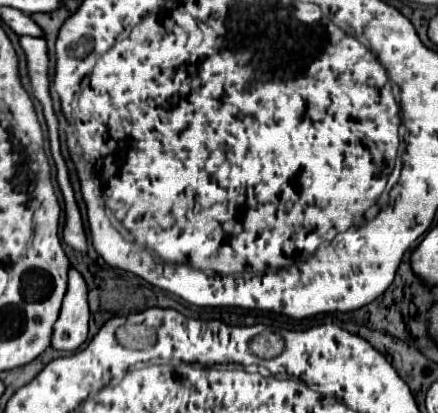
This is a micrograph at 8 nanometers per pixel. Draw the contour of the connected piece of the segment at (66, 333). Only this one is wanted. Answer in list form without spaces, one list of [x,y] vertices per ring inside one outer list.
[[[72,267],[68,273],[68,293],[52,335],[52,347],[58,351],[76,351],[88,337],[90,309],[86,301],[86,281],[82,273]]]

